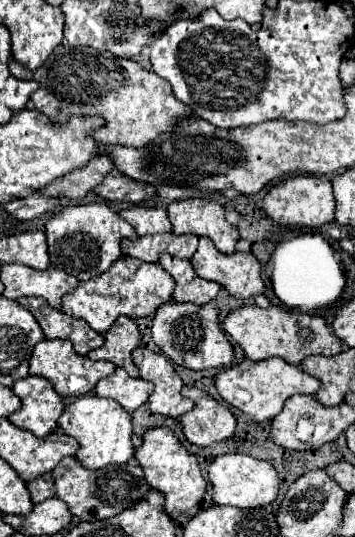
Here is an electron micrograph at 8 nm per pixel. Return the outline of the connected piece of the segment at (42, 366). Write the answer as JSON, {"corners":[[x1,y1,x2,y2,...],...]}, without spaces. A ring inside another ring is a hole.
{"corners":[[43,339,35,345,33,355,31,355,31,363,29,363,29,373,31,375,39,375,45,377,53,383,55,391,61,397,69,397,69,395,85,395,89,391,93,391,95,383,101,377,107,377,115,371,115,365,109,361,91,361,87,357,81,357,73,351,73,345,69,341,63,339],[71,377,77,377,77,381,71,381]]}

